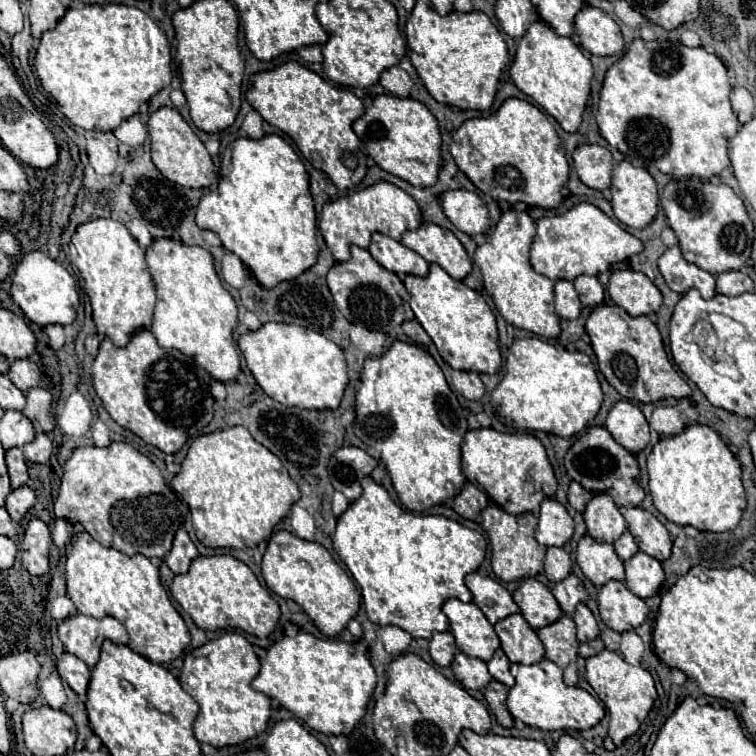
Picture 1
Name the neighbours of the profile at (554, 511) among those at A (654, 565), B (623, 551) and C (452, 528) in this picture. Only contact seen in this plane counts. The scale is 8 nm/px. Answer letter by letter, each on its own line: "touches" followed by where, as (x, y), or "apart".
A: apart
B: apart
C: apart

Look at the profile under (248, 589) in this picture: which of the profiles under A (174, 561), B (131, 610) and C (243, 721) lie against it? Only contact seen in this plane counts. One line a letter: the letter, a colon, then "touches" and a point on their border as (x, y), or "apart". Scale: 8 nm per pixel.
A: touches (188, 568)
B: touches (169, 594)
C: touches (232, 630)

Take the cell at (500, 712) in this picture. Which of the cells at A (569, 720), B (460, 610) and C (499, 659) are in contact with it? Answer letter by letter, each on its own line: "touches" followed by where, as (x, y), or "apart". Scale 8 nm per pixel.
A: touches (507, 707)
B: apart
C: touches (500, 682)

